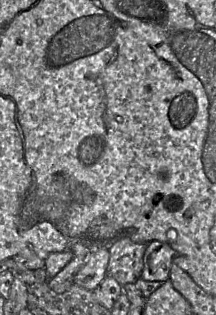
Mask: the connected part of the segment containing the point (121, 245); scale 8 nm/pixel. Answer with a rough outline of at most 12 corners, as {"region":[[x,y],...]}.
{"region":[[128,238],[109,248],[107,275],[122,287],[143,270],[147,243]]}

